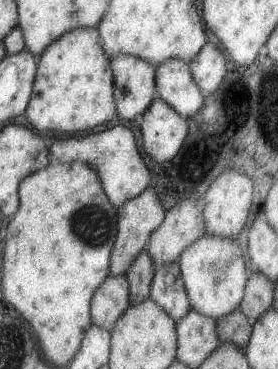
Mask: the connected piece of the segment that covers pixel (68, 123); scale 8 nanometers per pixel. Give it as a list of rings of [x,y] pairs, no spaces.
[[[78,28],[62,34],[39,56],[32,95],[24,112],[27,120],[39,133],[46,131],[48,134],[48,130],[53,130],[53,132],[63,132],[63,134],[75,134],[75,132],[87,132],[95,126],[111,122],[115,113],[114,74],[111,70],[110,58],[101,46],[98,28]]]

